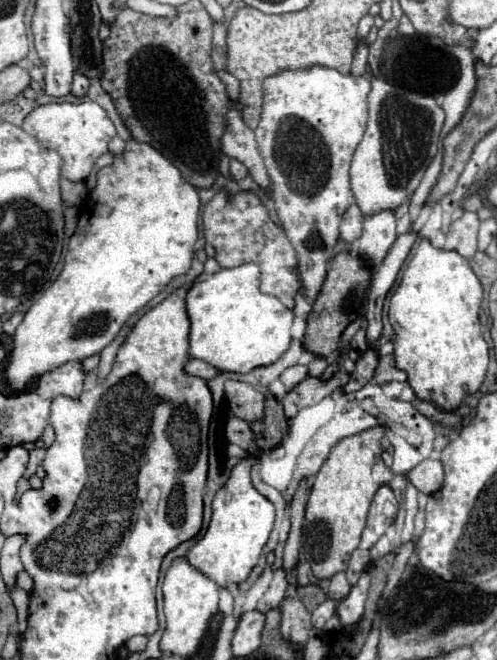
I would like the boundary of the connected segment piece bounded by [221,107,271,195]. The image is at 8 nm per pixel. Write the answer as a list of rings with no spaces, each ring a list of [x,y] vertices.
[[[231,107],[231,111],[227,113],[227,123],[229,123],[227,131],[221,139],[221,151],[231,159],[241,161],[249,169],[249,175],[255,179],[255,183],[263,189],[263,193],[271,195],[271,179],[257,151],[257,141],[253,131],[243,123],[243,119],[239,119],[235,107]]]

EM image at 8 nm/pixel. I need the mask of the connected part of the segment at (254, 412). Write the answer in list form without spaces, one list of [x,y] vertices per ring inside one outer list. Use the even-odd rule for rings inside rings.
[[[227,381],[225,397],[227,397],[229,409],[235,417],[239,417],[247,423],[263,419],[265,395],[261,391],[257,391],[253,385],[241,383],[241,381]]]

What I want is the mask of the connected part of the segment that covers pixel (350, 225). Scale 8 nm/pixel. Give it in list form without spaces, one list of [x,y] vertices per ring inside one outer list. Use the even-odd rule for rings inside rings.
[[[357,203],[349,205],[349,209],[345,211],[343,215],[343,221],[341,221],[341,239],[351,243],[355,241],[363,231],[363,213],[359,209]]]

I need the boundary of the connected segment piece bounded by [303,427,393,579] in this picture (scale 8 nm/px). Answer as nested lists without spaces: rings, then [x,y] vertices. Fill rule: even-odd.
[[[373,427],[341,439],[331,449],[325,465],[317,473],[305,509],[303,557],[311,565],[313,575],[319,579],[329,579],[335,573],[347,569],[347,561],[359,545],[373,495],[379,487],[387,485],[393,479],[391,469],[387,469],[381,459],[383,435],[383,427]]]

